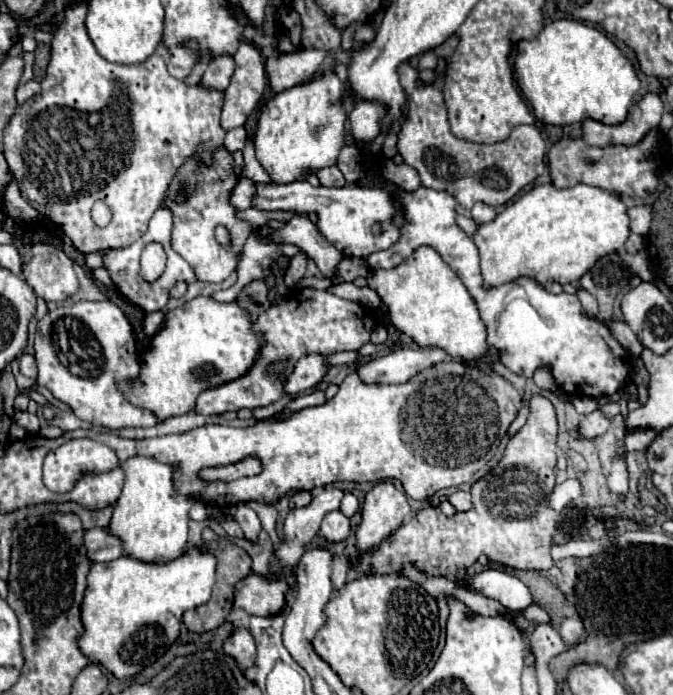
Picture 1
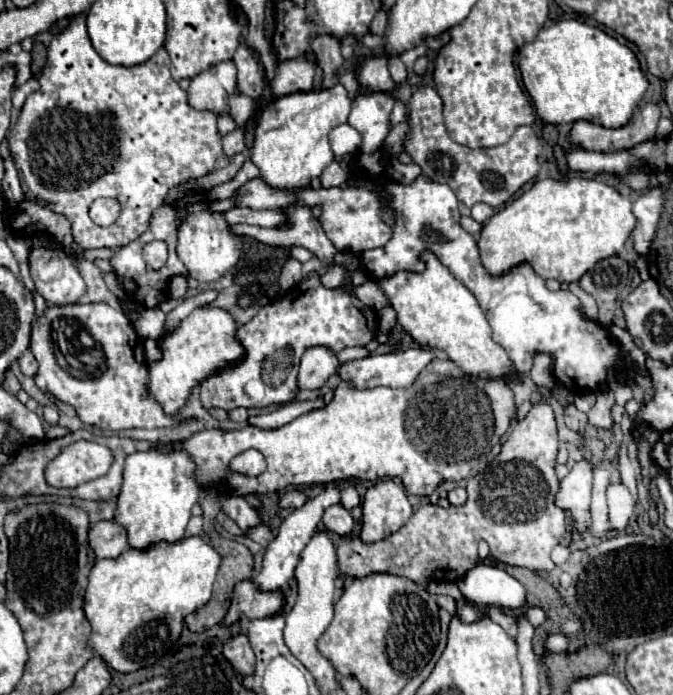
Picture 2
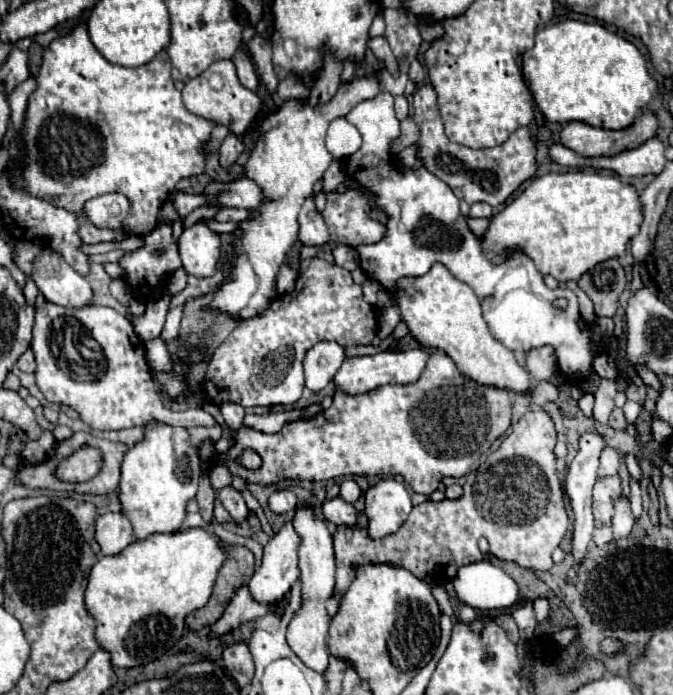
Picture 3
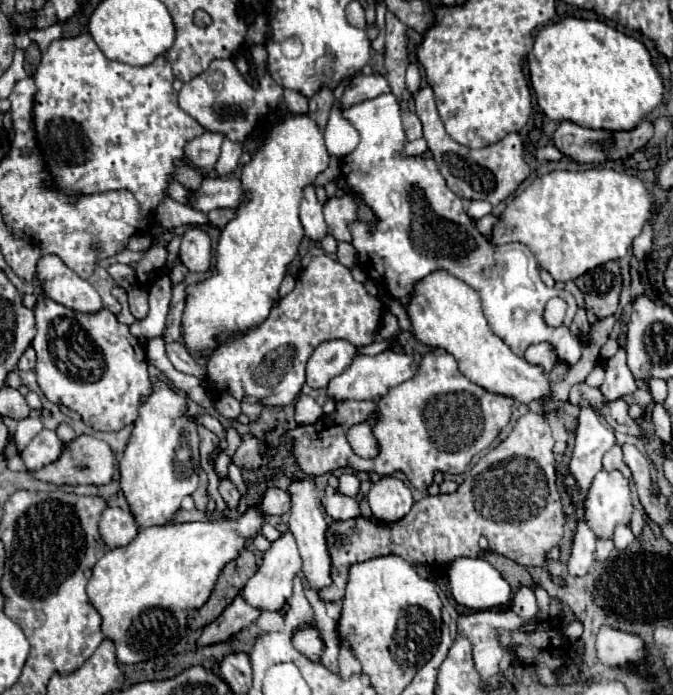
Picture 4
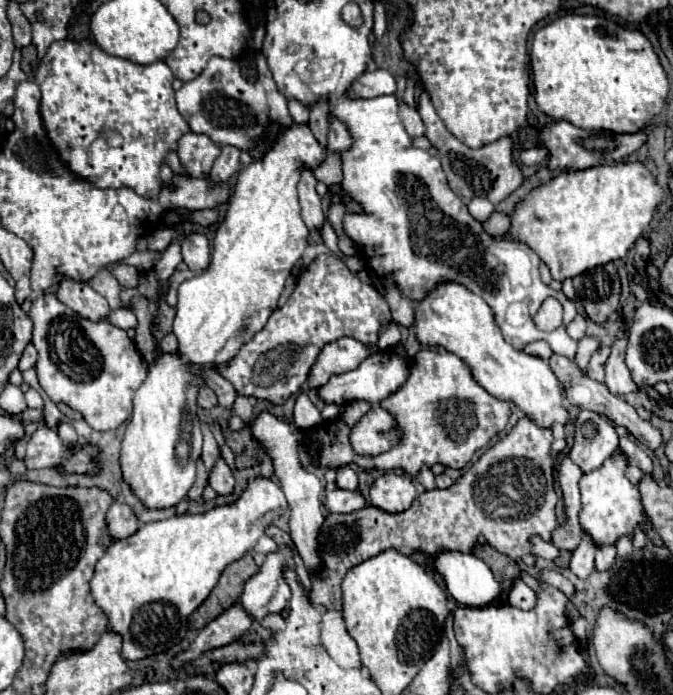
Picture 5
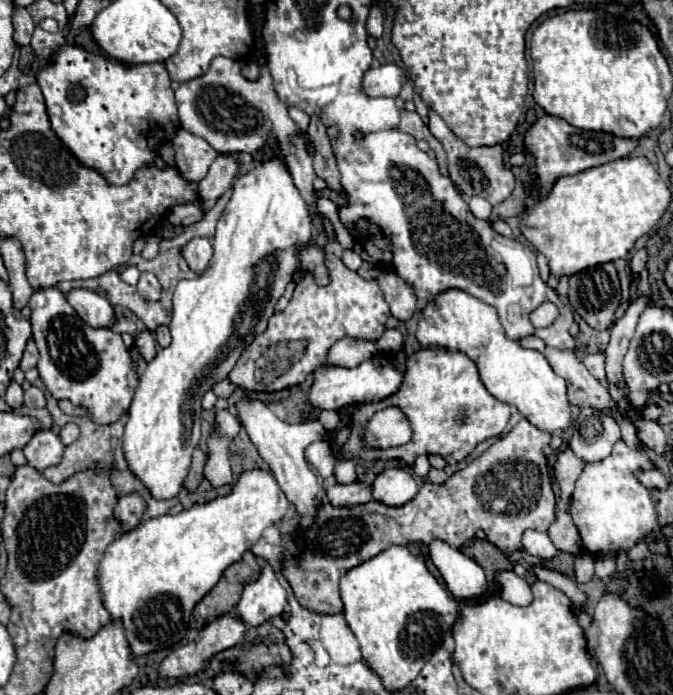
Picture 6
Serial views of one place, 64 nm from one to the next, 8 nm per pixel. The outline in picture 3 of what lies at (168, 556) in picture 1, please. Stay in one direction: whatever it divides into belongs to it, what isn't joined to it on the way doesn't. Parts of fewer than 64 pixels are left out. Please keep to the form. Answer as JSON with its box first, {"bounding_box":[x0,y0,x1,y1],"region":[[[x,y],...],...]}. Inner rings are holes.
{"bounding_box":[120,422,200,540],"region":[[[148,422],[144,426],[142,440],[136,442],[122,460],[120,502],[134,526],[138,540],[154,532],[180,530],[186,516],[186,502],[196,496],[200,478],[200,456],[190,444],[190,432],[182,426],[168,426],[162,422]]]}

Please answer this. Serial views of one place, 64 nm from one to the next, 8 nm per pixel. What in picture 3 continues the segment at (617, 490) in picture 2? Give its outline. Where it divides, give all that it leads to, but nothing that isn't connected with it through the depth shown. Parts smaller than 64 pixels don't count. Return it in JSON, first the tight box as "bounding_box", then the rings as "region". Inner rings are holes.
{"bounding_box":[612,498,634,540],"region":[[[620,498],[614,502],[616,514],[612,520],[612,532],[614,532],[614,540],[624,540],[630,536],[632,526],[634,526],[634,518],[630,512],[630,500],[628,498]]]}

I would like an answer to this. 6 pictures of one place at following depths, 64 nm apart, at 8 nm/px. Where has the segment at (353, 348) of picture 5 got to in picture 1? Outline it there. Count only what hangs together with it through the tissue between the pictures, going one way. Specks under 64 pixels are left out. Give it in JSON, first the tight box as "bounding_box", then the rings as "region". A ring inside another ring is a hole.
{"bounding_box":[284,354,330,396],"region":[[[306,354],[304,358],[298,360],[294,374],[286,382],[284,390],[290,396],[300,394],[304,390],[312,390],[322,382],[322,378],[328,374],[328,370],[330,370],[330,364],[326,362],[326,358],[322,354]]]}

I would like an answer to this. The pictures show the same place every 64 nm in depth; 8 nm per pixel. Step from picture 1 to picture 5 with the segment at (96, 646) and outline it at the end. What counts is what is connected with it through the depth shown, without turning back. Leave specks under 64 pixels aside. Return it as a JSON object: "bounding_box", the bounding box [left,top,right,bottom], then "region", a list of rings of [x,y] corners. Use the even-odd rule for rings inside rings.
{"bounding_box":[92,476,288,660],"region":[[[258,476],[248,480],[244,492],[232,502],[222,504],[202,514],[182,514],[158,522],[148,522],[132,536],[114,540],[106,554],[98,560],[92,578],[92,596],[96,604],[108,616],[108,630],[118,632],[124,638],[122,654],[126,660],[140,660],[176,646],[188,630],[188,616],[208,598],[216,586],[222,570],[252,550],[266,528],[280,518],[288,508],[288,502],[276,482]]]}

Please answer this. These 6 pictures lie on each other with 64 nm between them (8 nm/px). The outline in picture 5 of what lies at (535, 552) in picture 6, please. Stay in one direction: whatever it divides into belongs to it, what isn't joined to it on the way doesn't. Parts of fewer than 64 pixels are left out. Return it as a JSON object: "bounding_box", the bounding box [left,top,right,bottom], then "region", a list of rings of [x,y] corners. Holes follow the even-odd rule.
{"bounding_box":[530,536,558,560],"region":[[[538,536],[530,538],[530,550],[536,558],[544,558],[544,560],[554,560],[558,556],[558,548],[552,542],[546,542]]]}

